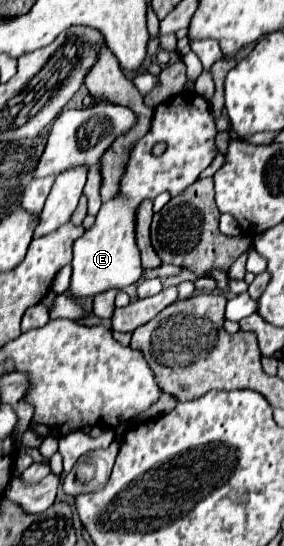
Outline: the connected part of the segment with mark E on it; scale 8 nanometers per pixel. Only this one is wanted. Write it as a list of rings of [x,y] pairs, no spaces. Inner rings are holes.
[[[185,90],[175,98],[155,106],[149,132],[131,146],[119,194],[103,202],[95,224],[73,244],[73,278],[69,290],[77,298],[95,296],[111,288],[121,290],[141,278],[143,268],[135,242],[135,216],[139,204],[143,200],[153,200],[163,192],[169,192],[171,198],[175,198],[187,186],[191,186],[217,156],[215,136],[217,128],[211,116],[209,100],[199,96],[195,90]],[[159,140],[167,144],[167,150],[163,156],[153,156],[151,148]]]

